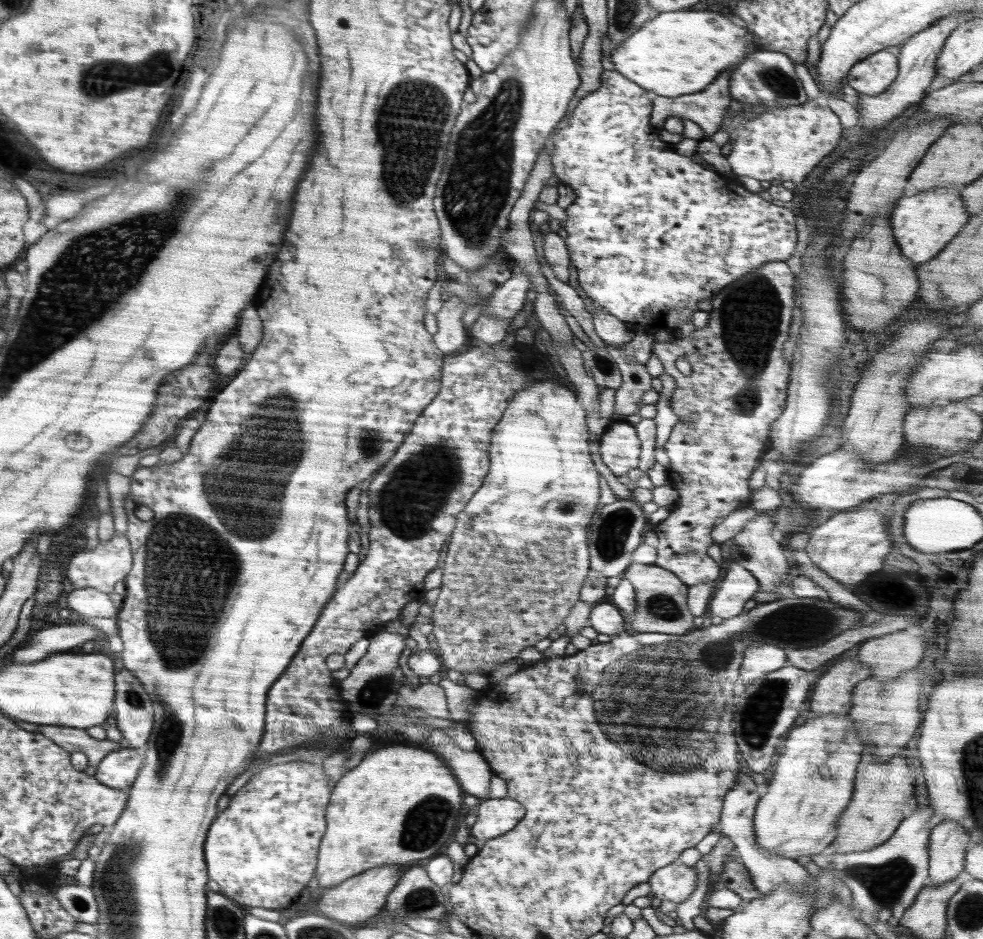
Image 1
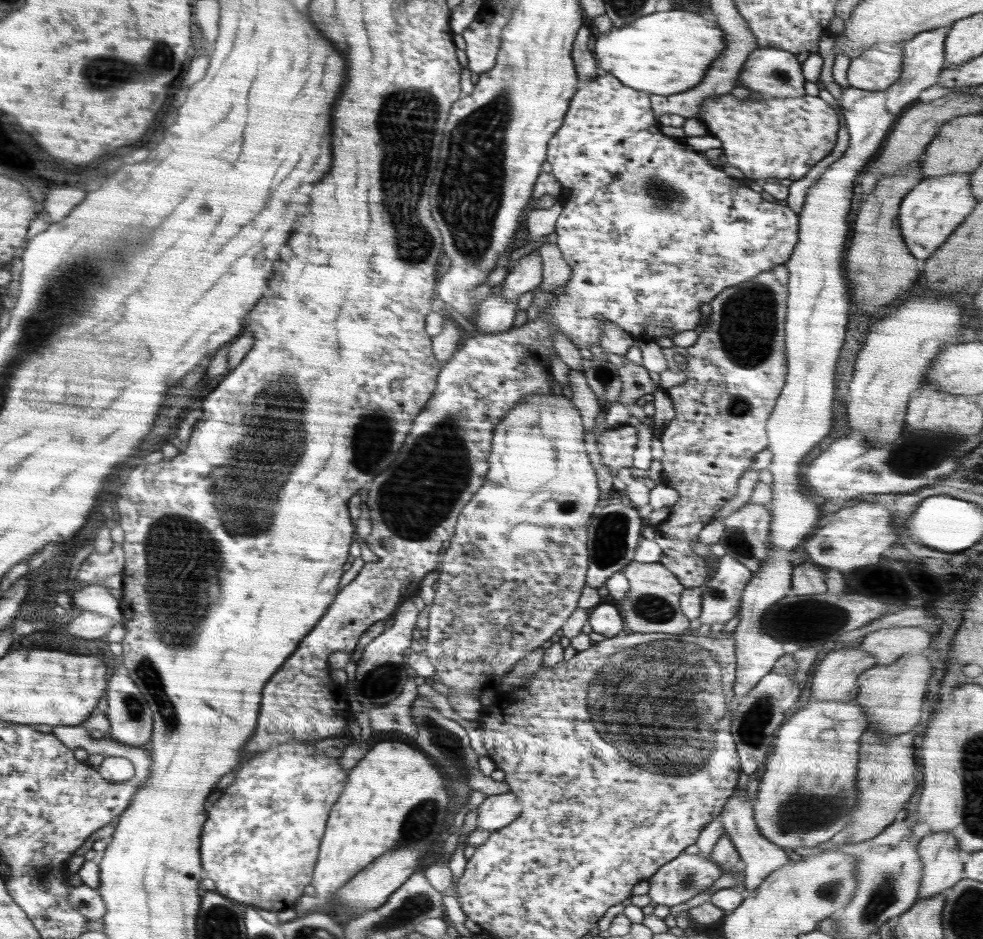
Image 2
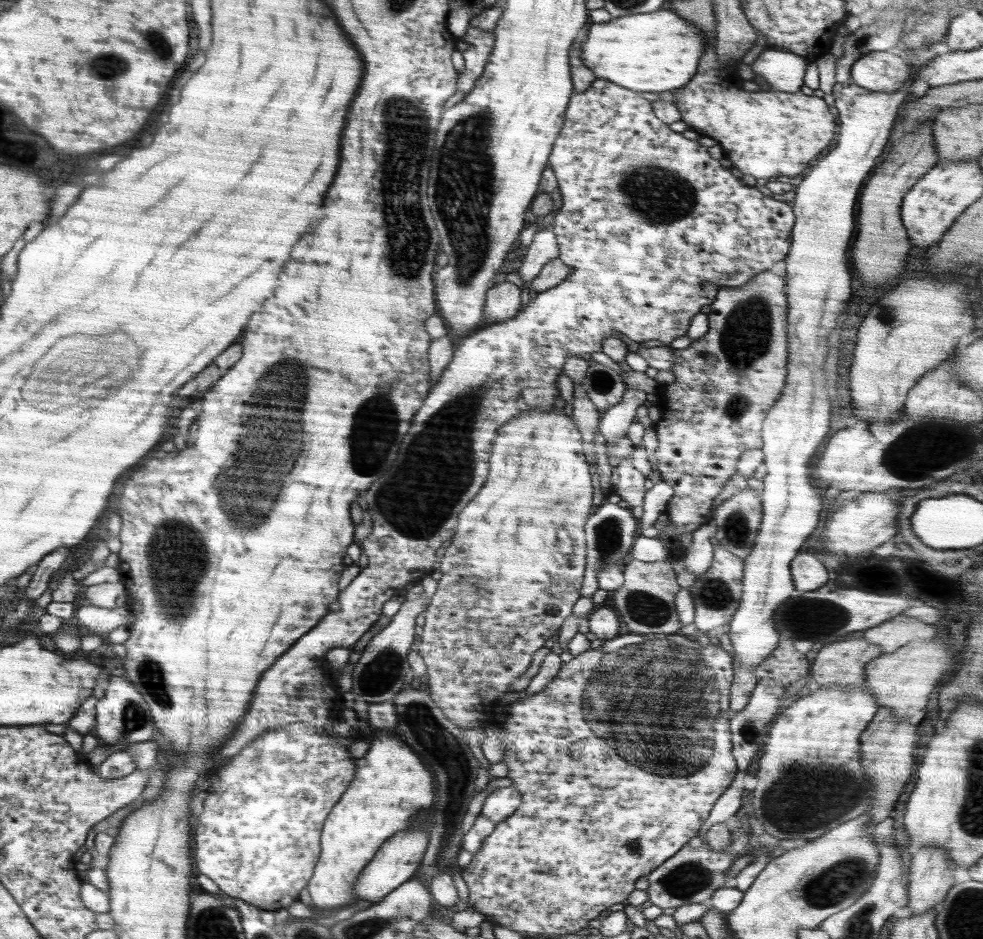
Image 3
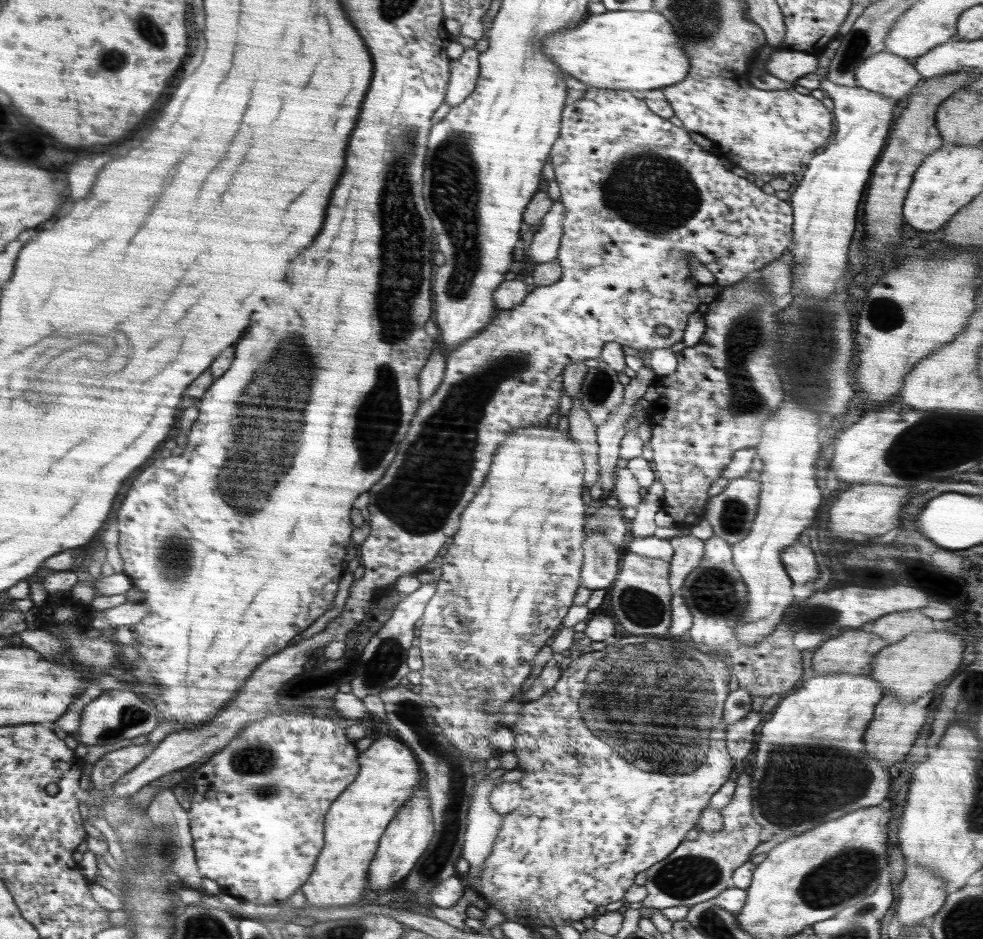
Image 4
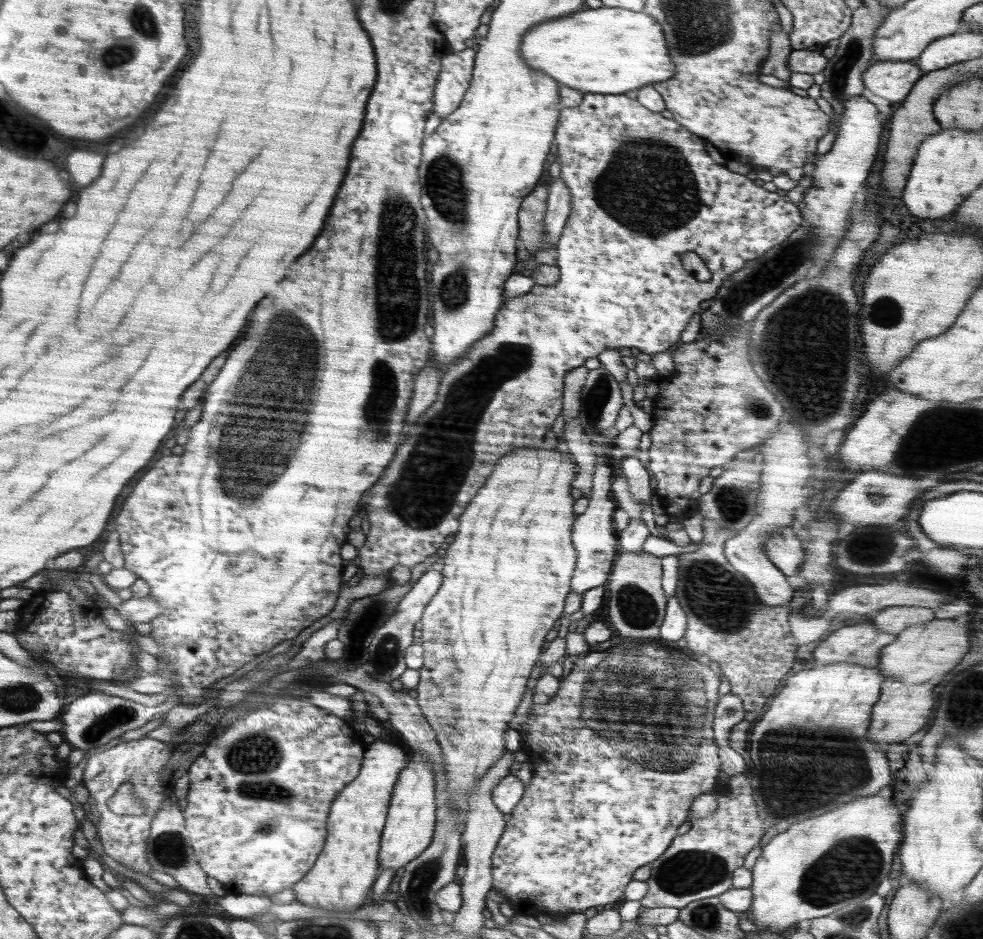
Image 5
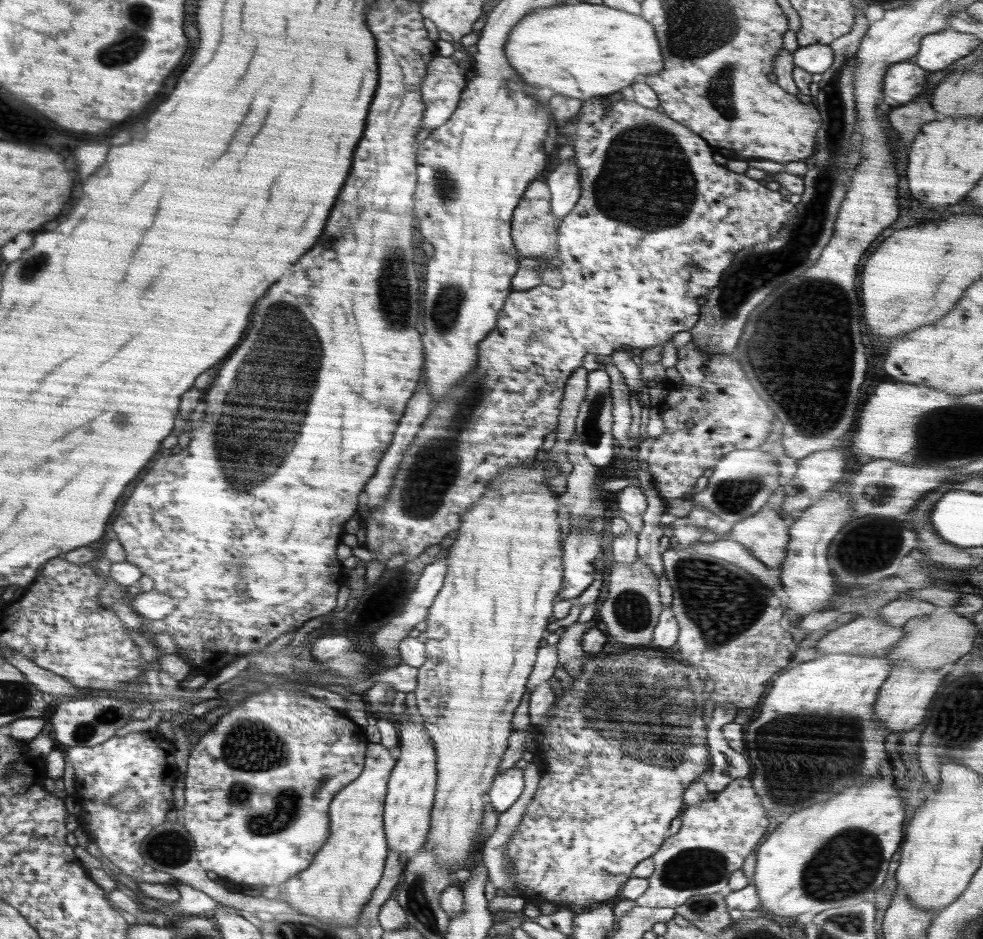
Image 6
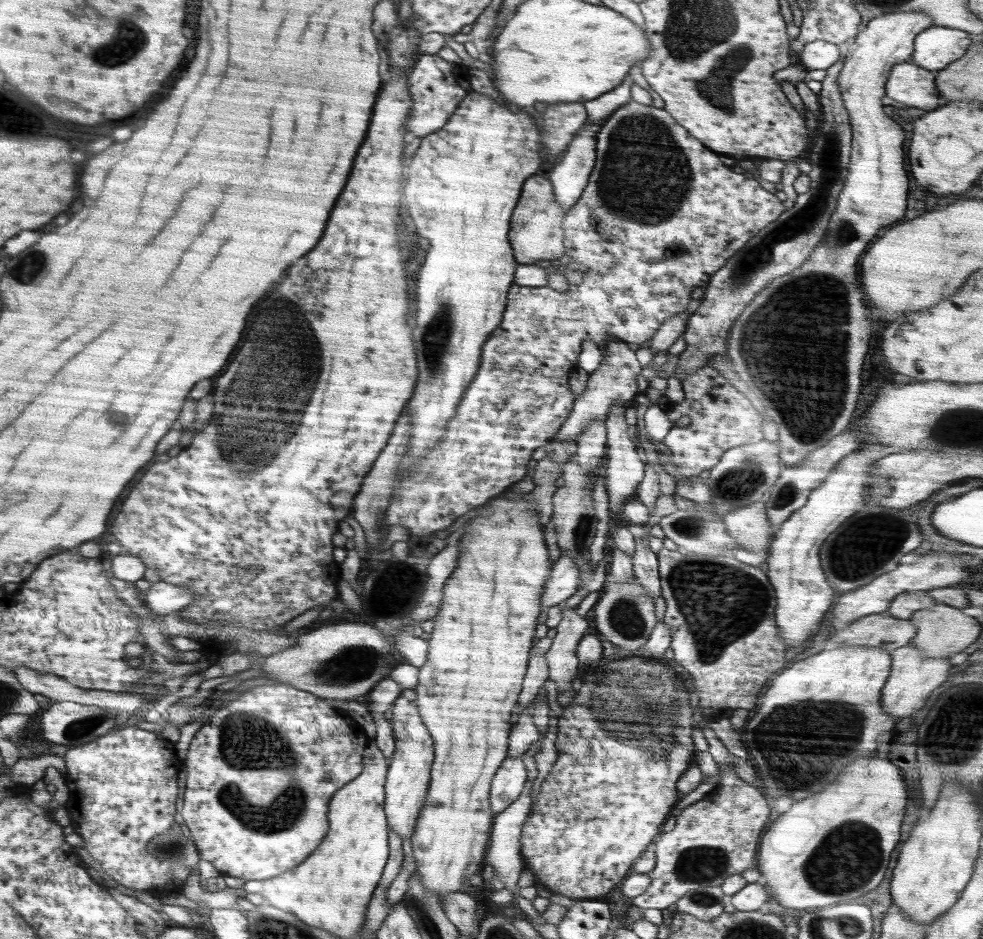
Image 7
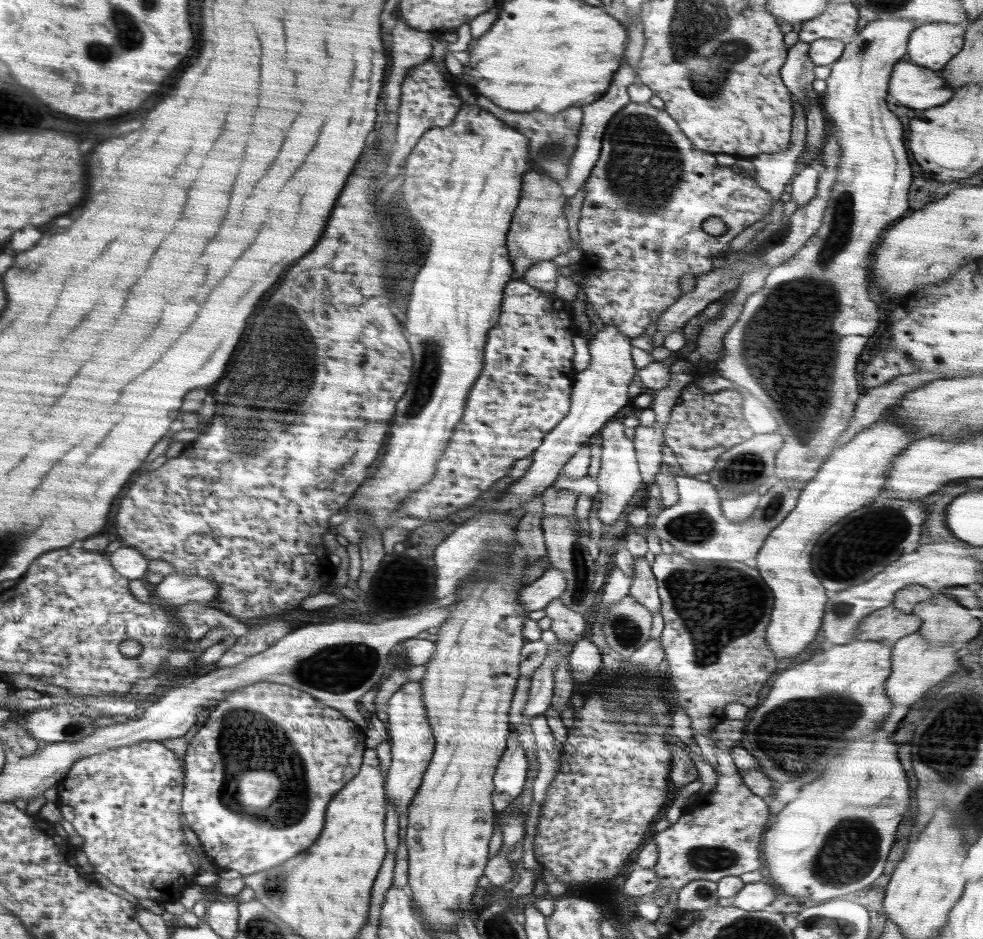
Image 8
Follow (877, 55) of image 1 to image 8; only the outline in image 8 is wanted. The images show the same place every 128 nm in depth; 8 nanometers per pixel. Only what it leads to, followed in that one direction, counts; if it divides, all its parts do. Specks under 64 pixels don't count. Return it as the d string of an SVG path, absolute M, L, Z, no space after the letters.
M900 60L893 66L888 92L902 106L918 110L942 106L954 96L954 92L946 88L944 79L934 76L934 72L928 68L920 70L920 65L910 60Z

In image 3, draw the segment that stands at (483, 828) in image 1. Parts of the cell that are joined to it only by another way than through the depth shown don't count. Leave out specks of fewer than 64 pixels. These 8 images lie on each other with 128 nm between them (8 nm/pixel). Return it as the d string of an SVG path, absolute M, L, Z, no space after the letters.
M514 786L499 788L486 797L481 814L498 825L498 823L512 816L520 803L521 793Z

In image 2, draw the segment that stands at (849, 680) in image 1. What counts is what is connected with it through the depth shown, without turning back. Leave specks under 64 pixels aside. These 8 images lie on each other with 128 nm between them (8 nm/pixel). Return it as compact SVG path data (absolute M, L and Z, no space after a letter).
M861 647L835 648L827 651L823 660L816 663L807 684L814 692L816 701L840 700L848 702L858 693L857 679L860 674L876 665L876 658Z

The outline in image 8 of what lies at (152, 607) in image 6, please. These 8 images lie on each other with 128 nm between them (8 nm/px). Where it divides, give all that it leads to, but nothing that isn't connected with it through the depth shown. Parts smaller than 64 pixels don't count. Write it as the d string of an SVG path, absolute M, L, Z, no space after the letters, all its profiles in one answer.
M174 572L151 589L165 605L182 606L190 601L211 601L218 594L219 586L207 578Z

